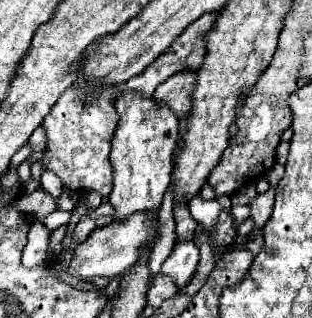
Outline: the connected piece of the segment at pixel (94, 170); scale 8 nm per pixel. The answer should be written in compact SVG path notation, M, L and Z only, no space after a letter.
M73 84L69 90L63 92L63 96L57 100L57 104L51 108L49 116L43 120L41 128L47 136L47 146L41 158L43 170L49 170L57 174L63 182L63 188L69 192L99 192L101 196L109 196L111 192L111 162L109 162L109 150L111 150L111 138L117 130L119 116L115 112L111 94L113 88L105 88L95 94L91 102L81 102L79 96L85 94L85 88L79 84Z

